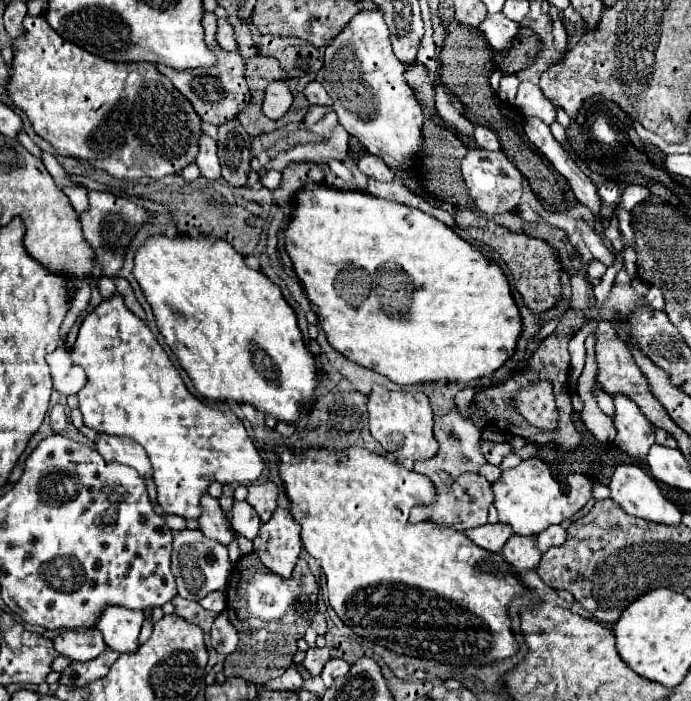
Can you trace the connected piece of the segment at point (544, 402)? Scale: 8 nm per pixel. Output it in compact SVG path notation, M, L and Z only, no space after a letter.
M533 381L527 387L521 387L511 399L515 409L529 421L529 425L541 431L557 429L557 405L553 395L551 381Z

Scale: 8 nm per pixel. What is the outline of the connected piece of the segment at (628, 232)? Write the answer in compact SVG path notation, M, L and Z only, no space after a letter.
M613 209L613 211L617 211L615 215L619 215L619 231L621 231L621 235L625 235L631 243L633 243L633 225L631 225L631 213L629 211L625 211L625 209Z

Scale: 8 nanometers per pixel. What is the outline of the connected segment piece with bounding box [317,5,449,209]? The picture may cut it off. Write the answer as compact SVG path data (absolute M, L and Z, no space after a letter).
M377 5L357 13L333 39L333 43L327 45L325 63L317 71L317 81L333 99L333 111L349 135L357 137L371 155L379 157L389 169L393 169L409 191L423 197L437 209L449 209L449 203L431 197L423 189L419 175L423 109L403 73L405 67L397 61L397 57L393 57L383 9Z

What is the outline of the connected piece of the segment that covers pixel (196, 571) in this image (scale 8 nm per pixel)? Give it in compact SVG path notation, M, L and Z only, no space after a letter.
M173 531L173 573L177 577L179 597L201 601L207 593L225 589L231 573L231 563L227 555L227 547L219 541L205 537L201 531Z

